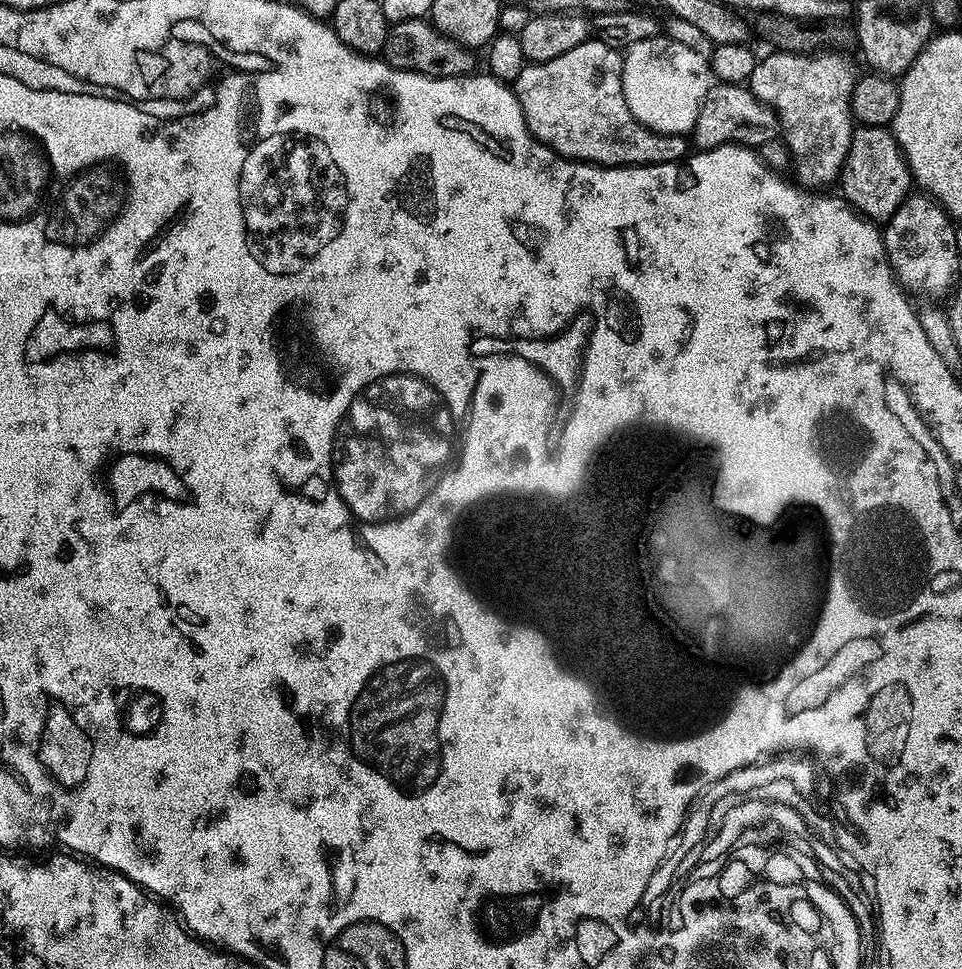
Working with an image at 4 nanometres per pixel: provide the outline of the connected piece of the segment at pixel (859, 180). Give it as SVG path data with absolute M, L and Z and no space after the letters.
M869 124L853 127L850 150L838 181L843 199L869 221L887 222L909 196L913 184L904 154L887 127L875 128Z

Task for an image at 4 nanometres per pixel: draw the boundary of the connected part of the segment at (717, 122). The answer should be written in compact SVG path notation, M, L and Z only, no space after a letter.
M713 83L698 110L697 121L690 133L690 140L697 149L717 148L723 144L758 146L777 139L778 121L775 112L763 104L751 88L744 84Z

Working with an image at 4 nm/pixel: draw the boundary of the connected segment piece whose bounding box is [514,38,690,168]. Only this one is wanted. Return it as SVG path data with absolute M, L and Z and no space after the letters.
M595 38L582 41L578 46L574 46L574 50L558 54L558 58L550 58L550 62L525 63L515 80L514 91L532 137L567 160L579 160L585 164L599 164L609 168L622 168L633 164L674 164L685 159L689 155L690 144L683 135L656 133L635 120L626 104L626 98L623 97L620 77L622 70L623 55Z

